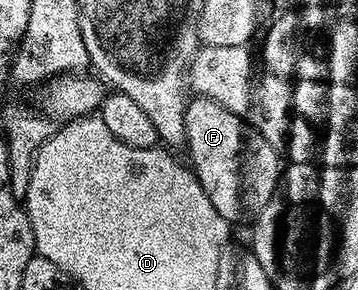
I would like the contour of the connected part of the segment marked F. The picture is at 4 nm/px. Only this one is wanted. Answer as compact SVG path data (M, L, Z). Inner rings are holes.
M199 96L186 102L184 131L184 149L190 152L189 168L200 187L204 187L204 195L212 199L212 207L231 223L250 223L257 219L260 211L268 207L280 180L280 158L268 139L232 115L228 107L220 107L220 103Z

